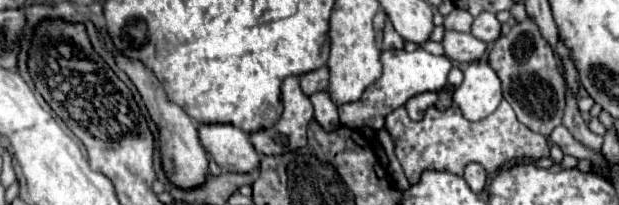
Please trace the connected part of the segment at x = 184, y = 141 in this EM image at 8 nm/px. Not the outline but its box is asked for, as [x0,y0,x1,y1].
[117,55,209,189]

